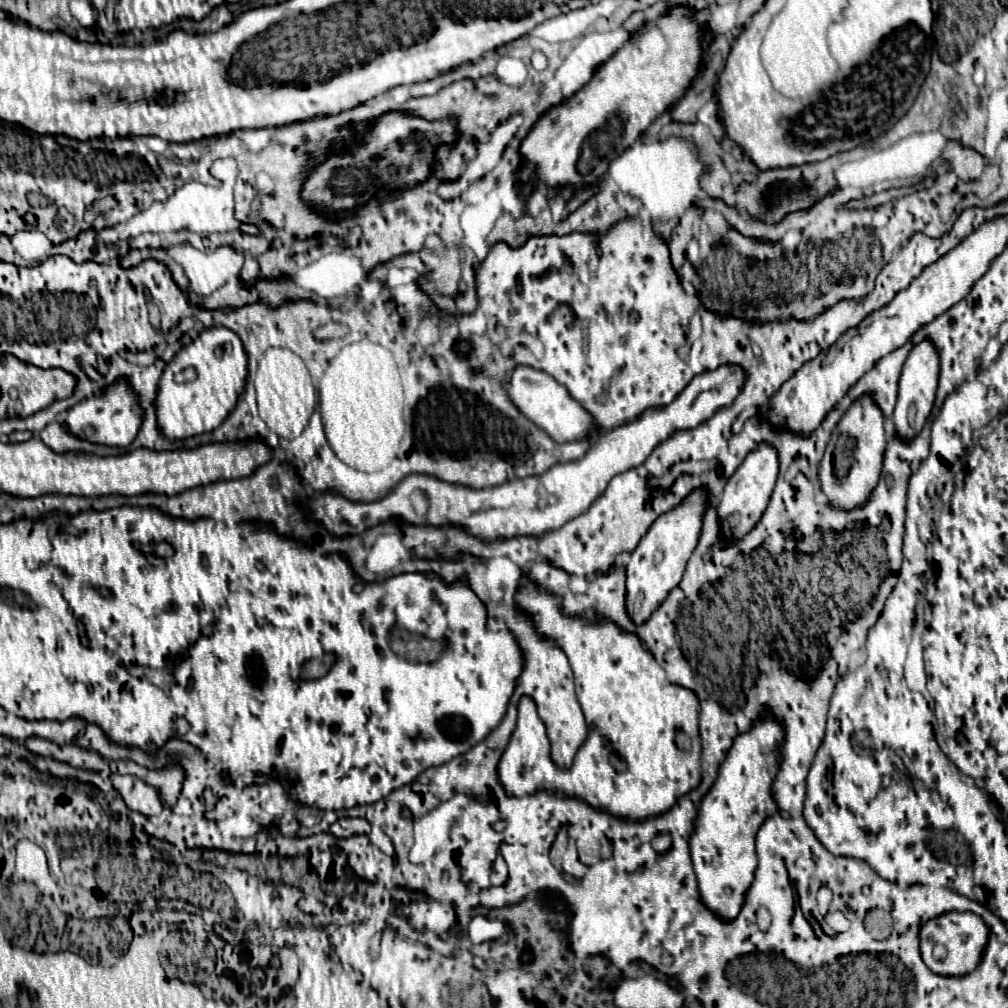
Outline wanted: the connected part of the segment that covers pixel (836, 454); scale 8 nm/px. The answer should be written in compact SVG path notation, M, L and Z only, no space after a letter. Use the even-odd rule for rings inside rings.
M862 394L854 404L846 410L842 420L832 432L832 438L826 446L826 454L822 458L822 488L828 500L836 508L856 508L862 506L880 478L882 456L886 452L886 430L884 430L884 414L882 408L874 402L870 394Z

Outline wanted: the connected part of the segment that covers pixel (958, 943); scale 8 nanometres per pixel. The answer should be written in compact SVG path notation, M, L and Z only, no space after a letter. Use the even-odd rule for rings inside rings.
M946 912L946 914L940 914L938 918L930 918L928 922L924 922L918 930L918 938L920 938L922 960L932 972L940 976L962 976L972 972L978 966L982 958L982 950L988 942L988 928L982 922L982 918L972 912ZM936 944L942 944L946 948L946 958L940 962L934 960L932 956L932 950Z

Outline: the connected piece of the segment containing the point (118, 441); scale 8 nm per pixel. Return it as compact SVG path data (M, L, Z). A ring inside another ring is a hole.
M118 382L118 386L106 386L102 394L94 394L78 402L74 408L70 408L66 412L64 424L72 434L86 438L90 442L126 448L134 442L138 434L138 426L142 426L142 414L144 410L142 406L138 406L138 394L134 394L134 388L126 386L126 382Z

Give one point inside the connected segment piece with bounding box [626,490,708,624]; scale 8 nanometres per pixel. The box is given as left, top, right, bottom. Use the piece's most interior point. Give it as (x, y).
(656, 566)

